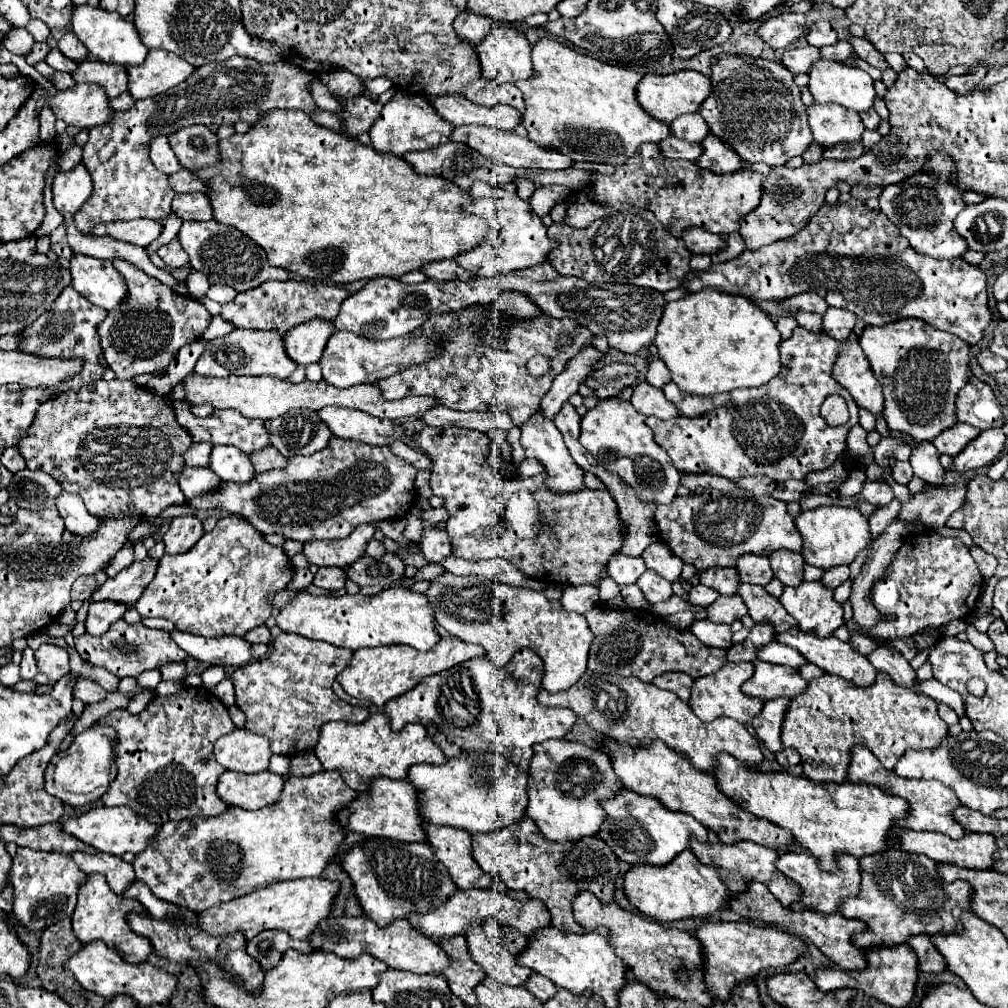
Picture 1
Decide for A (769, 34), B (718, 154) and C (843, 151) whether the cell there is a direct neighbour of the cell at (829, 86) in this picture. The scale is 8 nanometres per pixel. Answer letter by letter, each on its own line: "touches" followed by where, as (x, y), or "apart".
A: apart
B: apart
C: apart

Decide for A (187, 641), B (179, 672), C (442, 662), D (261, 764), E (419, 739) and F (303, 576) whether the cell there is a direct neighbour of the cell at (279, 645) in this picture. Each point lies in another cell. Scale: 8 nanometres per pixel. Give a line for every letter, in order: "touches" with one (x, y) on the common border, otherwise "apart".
A: touches (242, 665)
B: apart
C: touches (346, 666)
D: touches (260, 735)
E: touches (338, 721)
F: apart

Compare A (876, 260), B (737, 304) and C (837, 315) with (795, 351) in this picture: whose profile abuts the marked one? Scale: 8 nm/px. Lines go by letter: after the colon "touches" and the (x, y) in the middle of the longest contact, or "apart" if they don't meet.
A: apart
B: touches (771, 379)
C: touches (831, 336)

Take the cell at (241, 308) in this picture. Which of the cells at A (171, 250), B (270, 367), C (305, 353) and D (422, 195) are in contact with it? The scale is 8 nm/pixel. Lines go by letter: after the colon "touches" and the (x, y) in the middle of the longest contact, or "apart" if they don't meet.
A: apart
B: touches (262, 329)
C: touches (309, 320)
D: touches (319, 282)

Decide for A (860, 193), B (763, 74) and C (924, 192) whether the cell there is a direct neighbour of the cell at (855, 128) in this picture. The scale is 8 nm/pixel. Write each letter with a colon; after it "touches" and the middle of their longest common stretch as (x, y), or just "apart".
A: apart
B: touches (809, 125)
C: apart

